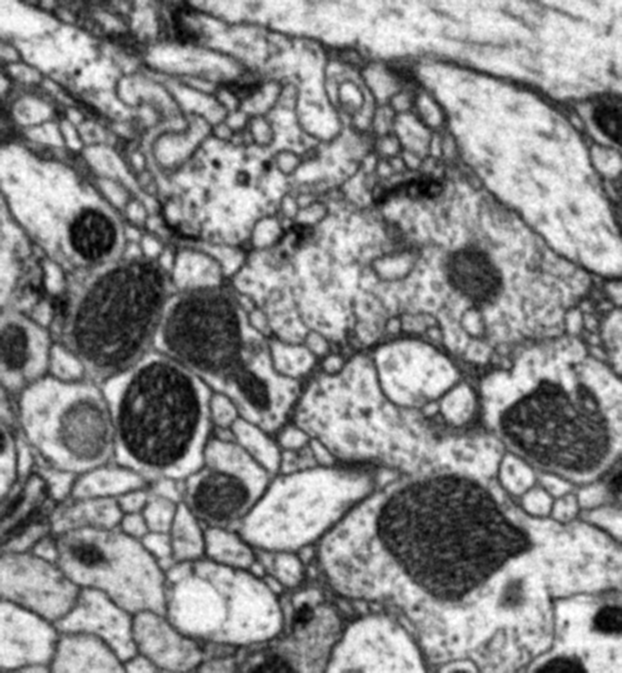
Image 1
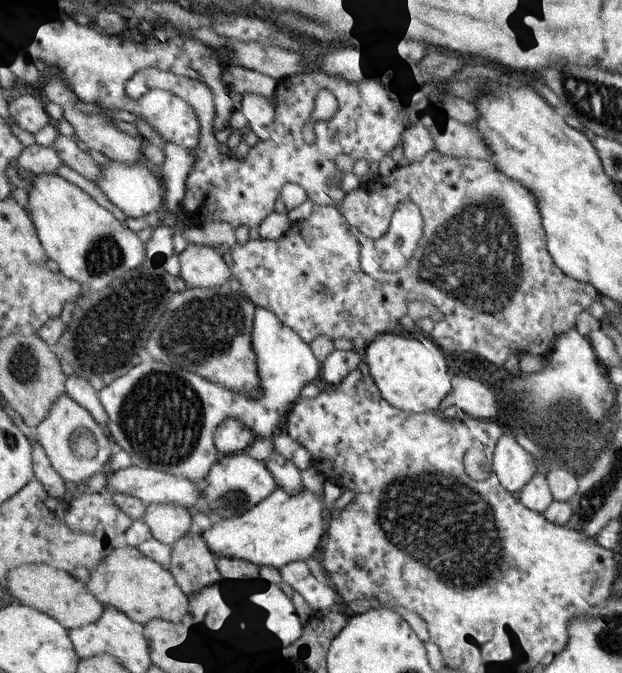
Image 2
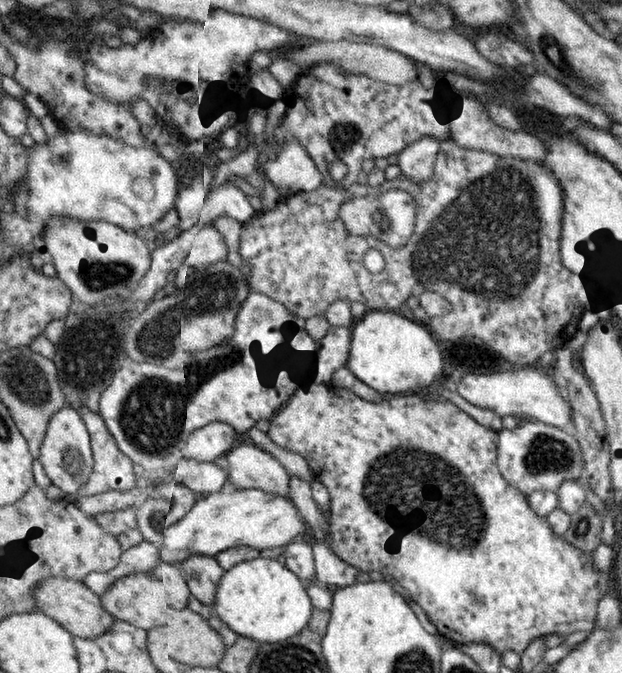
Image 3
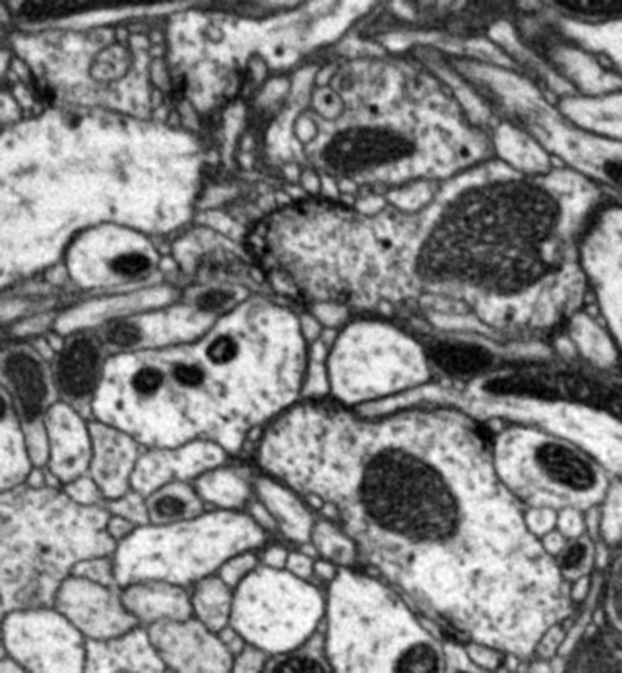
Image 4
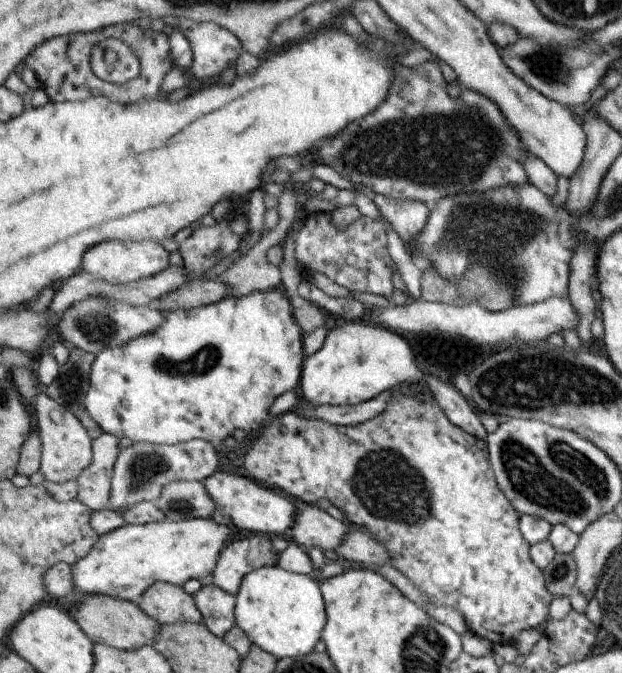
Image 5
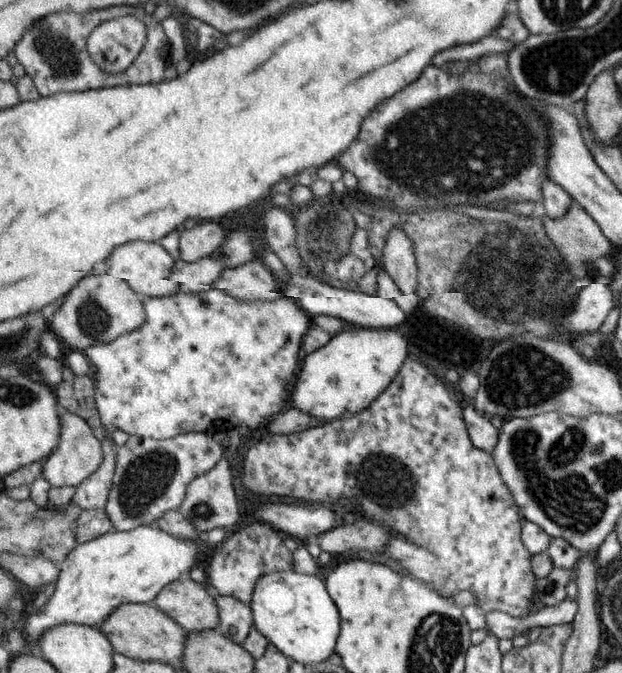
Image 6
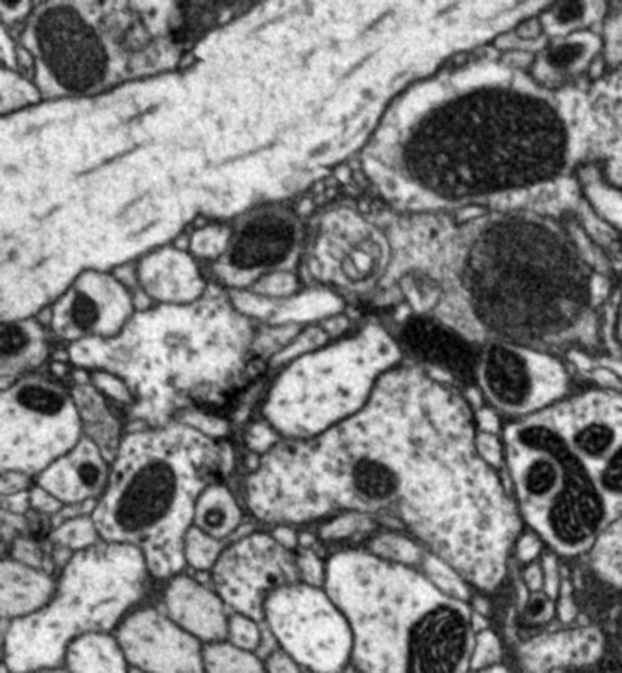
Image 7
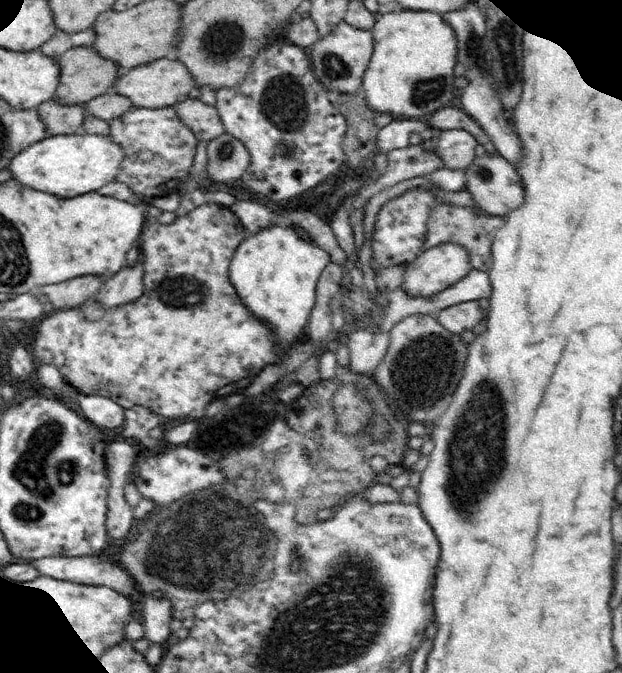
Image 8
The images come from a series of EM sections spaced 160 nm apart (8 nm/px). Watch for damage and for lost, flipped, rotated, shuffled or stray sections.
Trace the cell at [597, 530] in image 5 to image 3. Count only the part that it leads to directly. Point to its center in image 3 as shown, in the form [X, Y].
[606, 363]

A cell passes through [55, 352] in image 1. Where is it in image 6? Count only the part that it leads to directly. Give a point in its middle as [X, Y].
[93, 494]

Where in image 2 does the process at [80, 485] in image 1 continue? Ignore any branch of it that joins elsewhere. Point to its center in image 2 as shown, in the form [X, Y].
[152, 487]

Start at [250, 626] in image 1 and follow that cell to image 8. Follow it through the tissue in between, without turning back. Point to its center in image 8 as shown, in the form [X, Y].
[66, 166]

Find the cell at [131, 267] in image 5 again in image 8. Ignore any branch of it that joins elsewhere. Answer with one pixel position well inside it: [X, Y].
[435, 269]

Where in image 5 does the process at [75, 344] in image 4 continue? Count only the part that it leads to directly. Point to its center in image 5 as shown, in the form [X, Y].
[71, 387]

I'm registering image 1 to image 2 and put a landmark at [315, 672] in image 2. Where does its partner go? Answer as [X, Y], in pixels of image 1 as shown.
[311, 666]

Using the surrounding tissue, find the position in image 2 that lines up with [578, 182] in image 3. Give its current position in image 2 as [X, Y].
[573, 186]

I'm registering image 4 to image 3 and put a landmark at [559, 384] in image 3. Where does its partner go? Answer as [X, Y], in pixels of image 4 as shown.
[558, 394]

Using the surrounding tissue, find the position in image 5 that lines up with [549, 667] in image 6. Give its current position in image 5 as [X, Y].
[542, 667]

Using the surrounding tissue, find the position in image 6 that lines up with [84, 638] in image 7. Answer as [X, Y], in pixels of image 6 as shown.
[86, 634]

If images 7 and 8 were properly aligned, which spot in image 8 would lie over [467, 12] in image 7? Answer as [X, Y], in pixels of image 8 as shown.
[467, 659]

